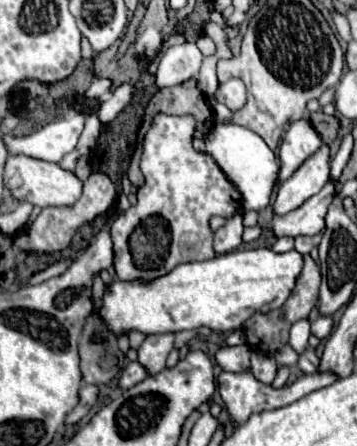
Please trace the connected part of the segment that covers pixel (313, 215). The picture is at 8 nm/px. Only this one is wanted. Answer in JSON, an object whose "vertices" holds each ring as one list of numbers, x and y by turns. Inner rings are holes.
{"vertices":[[327,181,325,187,309,197,301,207,287,215,277,215,271,221,269,233,273,237,299,237,317,235,325,227,325,215,335,195,335,181]]}

